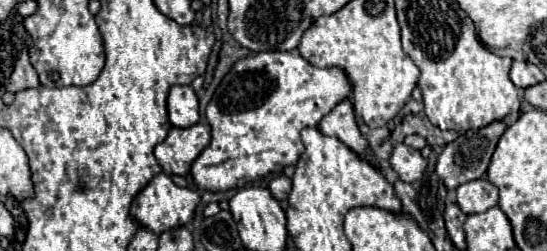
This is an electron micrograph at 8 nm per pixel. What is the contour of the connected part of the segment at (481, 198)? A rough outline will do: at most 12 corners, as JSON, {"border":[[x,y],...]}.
{"border":[[486,179],[462,183],[456,205],[484,213],[498,205],[498,189]]}

